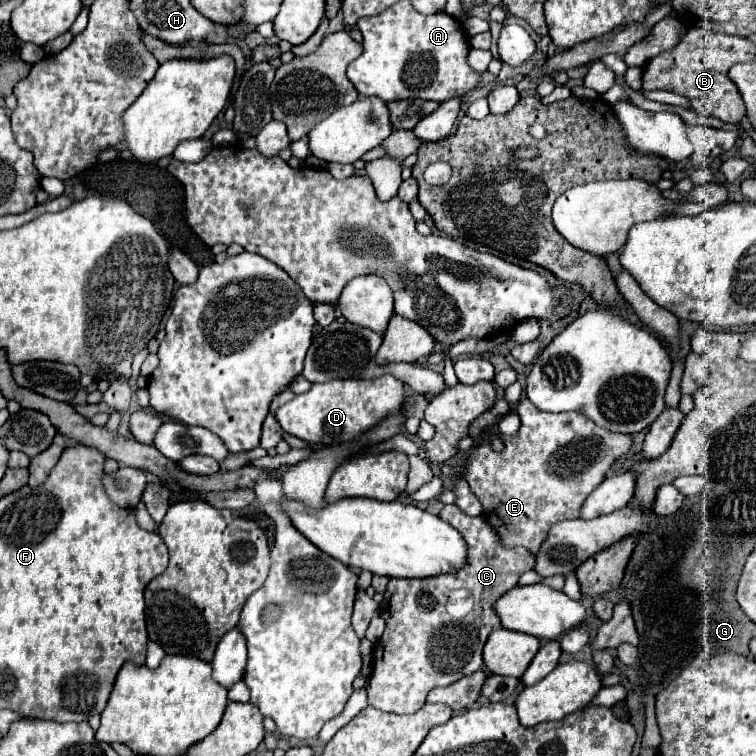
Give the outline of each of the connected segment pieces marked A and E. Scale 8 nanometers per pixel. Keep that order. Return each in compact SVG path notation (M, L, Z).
M398 2L378 16L366 16L358 20L358 28L364 36L364 52L348 66L348 78L360 92L360 96L378 96L384 102L404 100L404 98L424 98L434 102L444 102L446 98L470 92L478 82L480 74L472 72L468 66L468 40L462 24L446 12L432 16L418 14L412 10L410 2Z
M522 398L516 410L522 422L520 430L510 438L494 434L504 444L500 452L496 452L490 446L486 434L464 462L464 478L468 480L472 494L482 502L484 518L496 530L496 536L502 542L502 546L524 546L528 548L530 554L536 556L552 524L560 520L578 518L580 508L588 498L588 494L604 480L614 460L618 460L630 450L632 436L612 434L610 430L596 426L590 418L576 412L560 412L560 414L542 412L528 398Z

